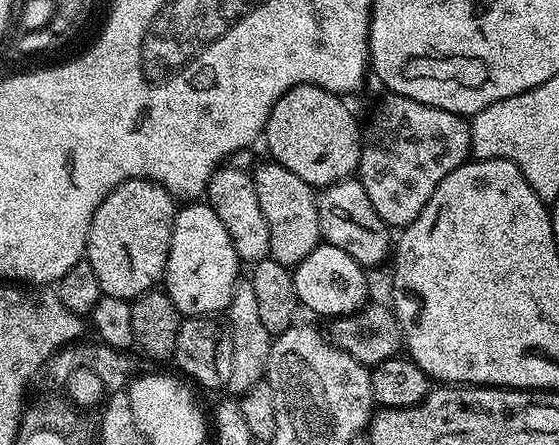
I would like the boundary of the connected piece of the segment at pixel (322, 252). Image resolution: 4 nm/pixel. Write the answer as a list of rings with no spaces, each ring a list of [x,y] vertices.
[[[325,242],[319,243],[318,248],[312,250],[312,254],[308,254],[308,258],[304,258],[304,262],[294,265],[292,275],[299,305],[301,305],[305,311],[307,308],[308,311],[315,312],[318,316],[326,316],[325,318],[350,316],[353,312],[359,312],[367,303],[367,273],[364,271],[362,265],[356,262],[356,258],[352,258],[352,254],[344,254],[344,250],[340,250],[340,246],[332,246]]]

